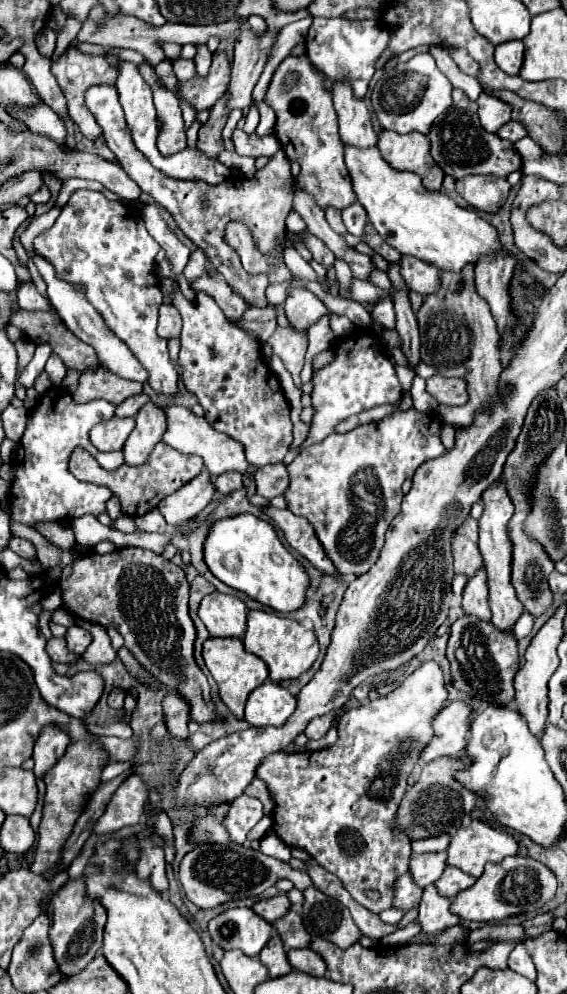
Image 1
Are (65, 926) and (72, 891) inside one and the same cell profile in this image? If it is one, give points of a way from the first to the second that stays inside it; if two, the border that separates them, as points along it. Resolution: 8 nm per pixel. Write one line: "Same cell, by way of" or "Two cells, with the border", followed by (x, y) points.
Same cell, by way of (64, 908)

